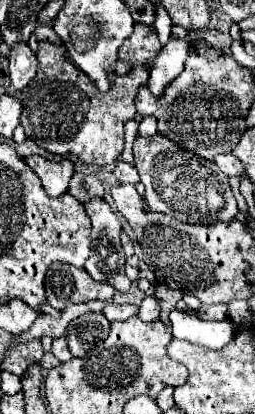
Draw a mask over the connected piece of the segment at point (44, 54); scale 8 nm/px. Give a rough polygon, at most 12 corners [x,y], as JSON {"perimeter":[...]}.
{"perimeter":[[39,42],[17,94],[27,138],[107,166],[149,72],[135,64],[101,94]]}

